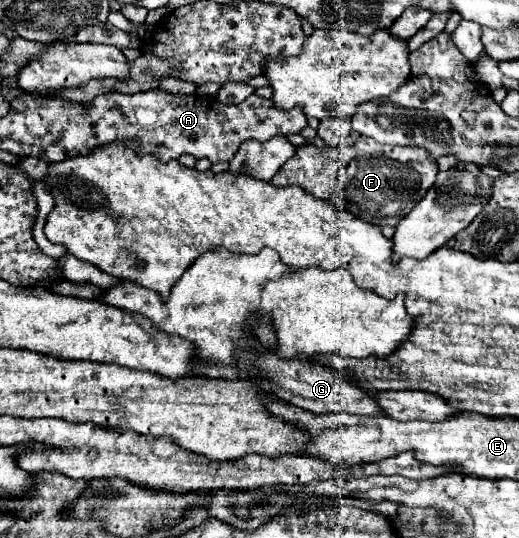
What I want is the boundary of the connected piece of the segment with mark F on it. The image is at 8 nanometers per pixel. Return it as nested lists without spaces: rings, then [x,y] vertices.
[[[359,138],[357,142],[341,142],[337,148],[317,148],[311,144],[299,146],[295,156],[287,160],[287,164],[273,176],[275,186],[301,186],[309,194],[321,200],[329,200],[333,204],[343,206],[349,210],[353,216],[361,216],[363,220],[377,224],[377,226],[397,226],[401,216],[405,216],[425,194],[427,190],[435,184],[437,176],[437,160],[425,150],[417,146],[385,146],[369,138]]]

